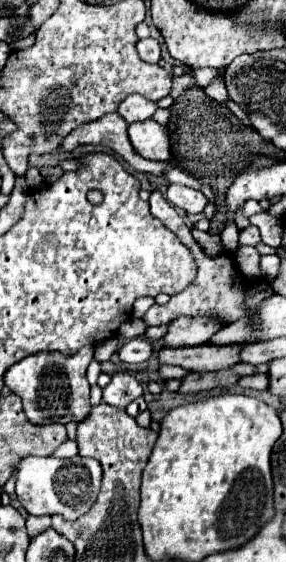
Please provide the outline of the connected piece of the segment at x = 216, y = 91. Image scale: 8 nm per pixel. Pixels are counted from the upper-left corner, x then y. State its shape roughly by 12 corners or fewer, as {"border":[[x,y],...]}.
{"border":[[220,78],[204,86],[204,92],[224,104],[228,100],[226,86]]}

